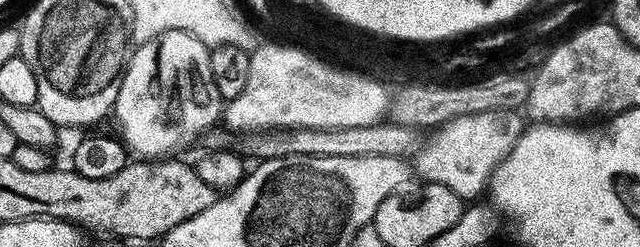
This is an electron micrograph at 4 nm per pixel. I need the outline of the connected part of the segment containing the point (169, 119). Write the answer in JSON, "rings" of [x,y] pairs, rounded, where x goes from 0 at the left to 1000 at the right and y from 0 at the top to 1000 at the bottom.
{"rings":[[[256,121],[239,142],[242,154],[230,162],[223,186],[211,182],[206,215],[202,223],[197,255],[197,283],[191,296],[191,332],[184,344],[184,385],[178,409],[178,437],[175,449],[175,478],[184,490],[186,510],[192,534],[197,538],[194,555],[194,587],[205,628],[214,632],[222,648],[253,648],[266,623],[270,607],[278,607],[294,575],[300,571],[303,555],[314,555],[322,526],[333,514],[342,490],[344,466],[350,441],[350,401],[341,385],[341,340],[338,328],[338,283],[331,263],[328,271],[328,235],[331,251],[331,202],[320,170],[303,142],[294,134],[291,121]]]}

